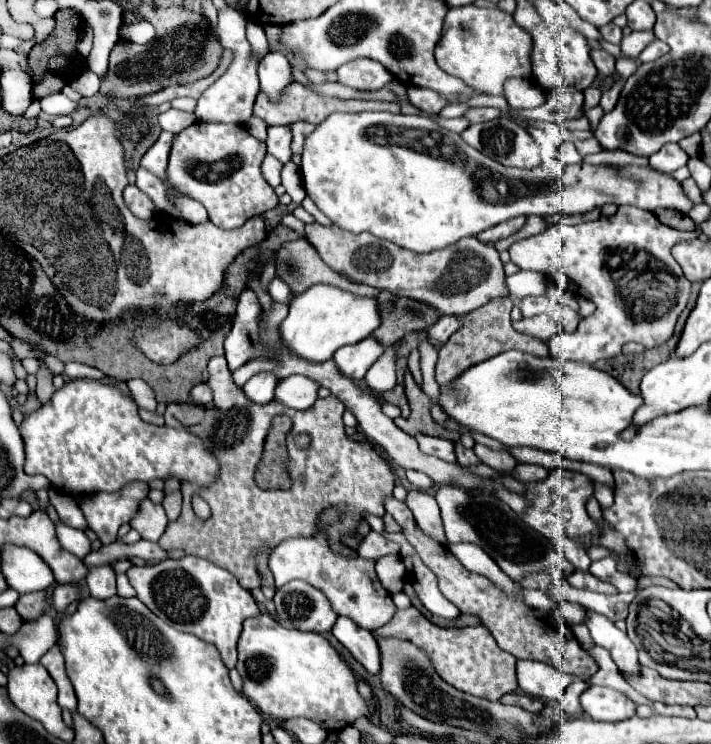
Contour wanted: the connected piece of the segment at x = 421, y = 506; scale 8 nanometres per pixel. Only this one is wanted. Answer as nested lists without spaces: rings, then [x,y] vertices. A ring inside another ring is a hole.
[[[409,491],[407,499],[405,499],[407,507],[411,509],[417,525],[431,535],[433,539],[437,539],[441,545],[445,545],[445,533],[443,533],[443,525],[441,525],[441,517],[439,517],[439,507],[433,495],[423,493],[423,491]]]

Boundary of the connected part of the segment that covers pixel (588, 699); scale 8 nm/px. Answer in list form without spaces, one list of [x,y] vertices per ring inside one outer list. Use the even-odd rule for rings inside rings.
[[[587,687],[579,703],[583,713],[593,721],[623,721],[635,715],[635,703],[609,687]]]

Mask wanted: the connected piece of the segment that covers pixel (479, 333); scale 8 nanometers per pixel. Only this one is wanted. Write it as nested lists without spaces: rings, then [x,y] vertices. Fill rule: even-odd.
[[[497,297],[497,299],[493,299],[485,305],[481,305],[479,309],[475,309],[475,311],[461,317],[461,327],[439,349],[439,359],[437,359],[437,365],[435,365],[435,379],[441,387],[447,385],[447,381],[455,379],[463,369],[475,365],[477,361],[485,361],[493,355],[499,355],[499,353],[509,351],[509,349],[531,353],[535,357],[549,355],[547,353],[547,343],[541,343],[535,337],[517,333],[511,327],[511,319],[509,319],[511,309],[513,309],[513,299],[511,297]]]

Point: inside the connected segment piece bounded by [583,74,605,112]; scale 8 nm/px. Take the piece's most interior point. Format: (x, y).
(592, 94)

